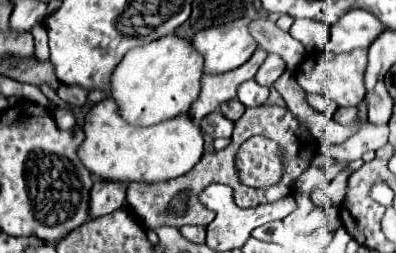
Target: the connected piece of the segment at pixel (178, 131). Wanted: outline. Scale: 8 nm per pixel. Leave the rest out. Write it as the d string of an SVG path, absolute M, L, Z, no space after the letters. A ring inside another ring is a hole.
M105 98L89 110L83 130L85 140L77 150L79 160L85 164L85 168L89 168L93 176L111 182L157 184L173 180L189 172L203 156L203 132L191 122L187 114L149 128L139 128L127 124L119 116L117 104L111 98Z

